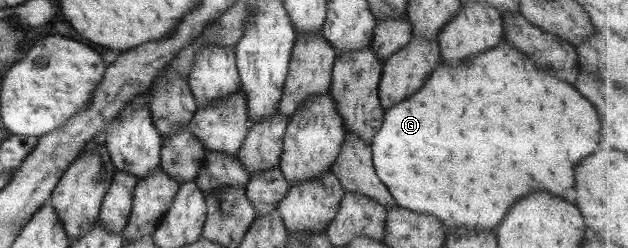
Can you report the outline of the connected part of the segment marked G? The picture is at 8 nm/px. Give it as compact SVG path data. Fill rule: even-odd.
M501 40L494 48L467 58L459 66L437 66L417 94L399 101L399 103L384 111L383 123L381 123L379 131L373 135L368 145L375 174L395 199L397 207L405 208L415 213L425 212L425 214L431 214L431 216L439 218L445 226L457 226L457 228L469 228L469 230L473 230L473 228L489 230L489 228L493 228L493 226L497 226L501 222L501 218L505 216L505 212L509 210L513 200L519 200L521 196L525 196L525 192L541 188L541 190L547 190L547 192L551 192L555 196L563 196L563 192L573 186L573 164L577 164L577 160L589 156L597 148L599 122L597 122L595 112L593 105L588 100L585 100L583 96L579 96L567 82L561 82L555 76L539 72L535 68L533 60L524 56L513 46L510 46L509 43ZM487 130L495 130L495 134L503 134L503 136L483 136L483 134L491 134ZM479 138L511 138L511 140L479 140Z

